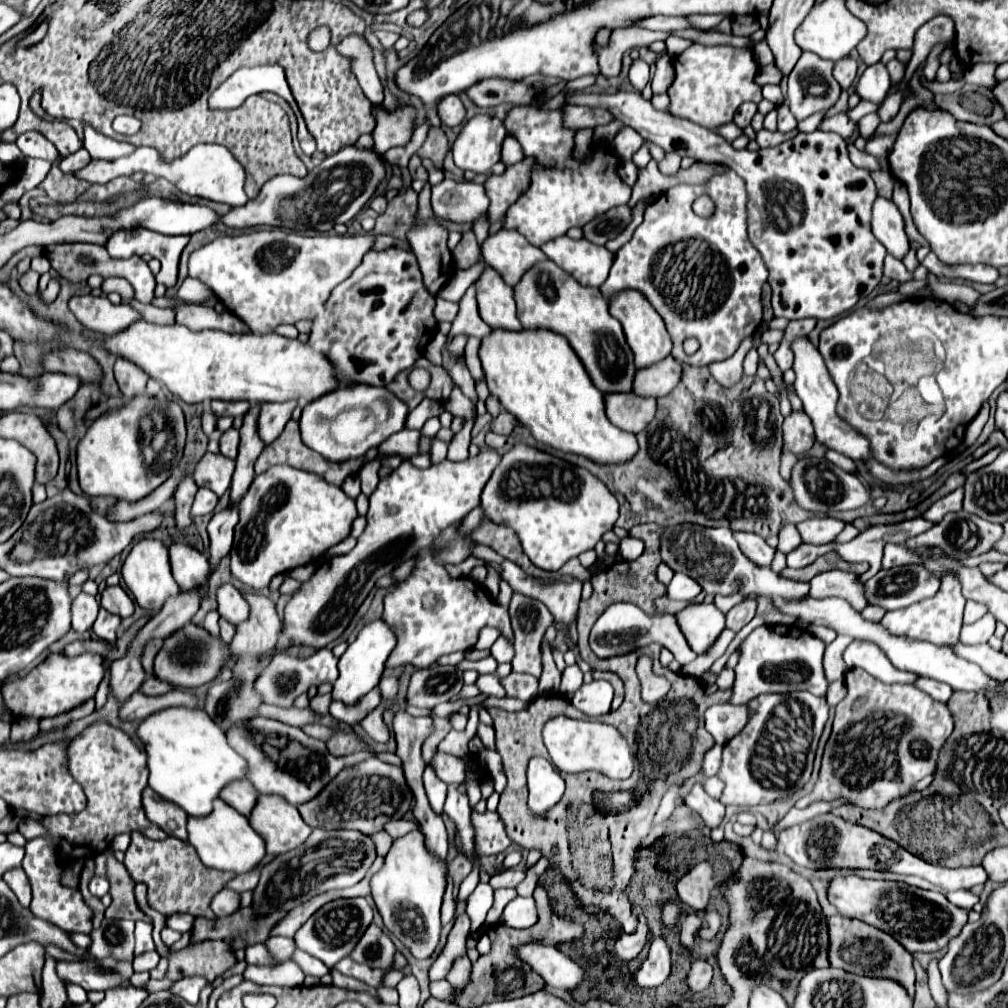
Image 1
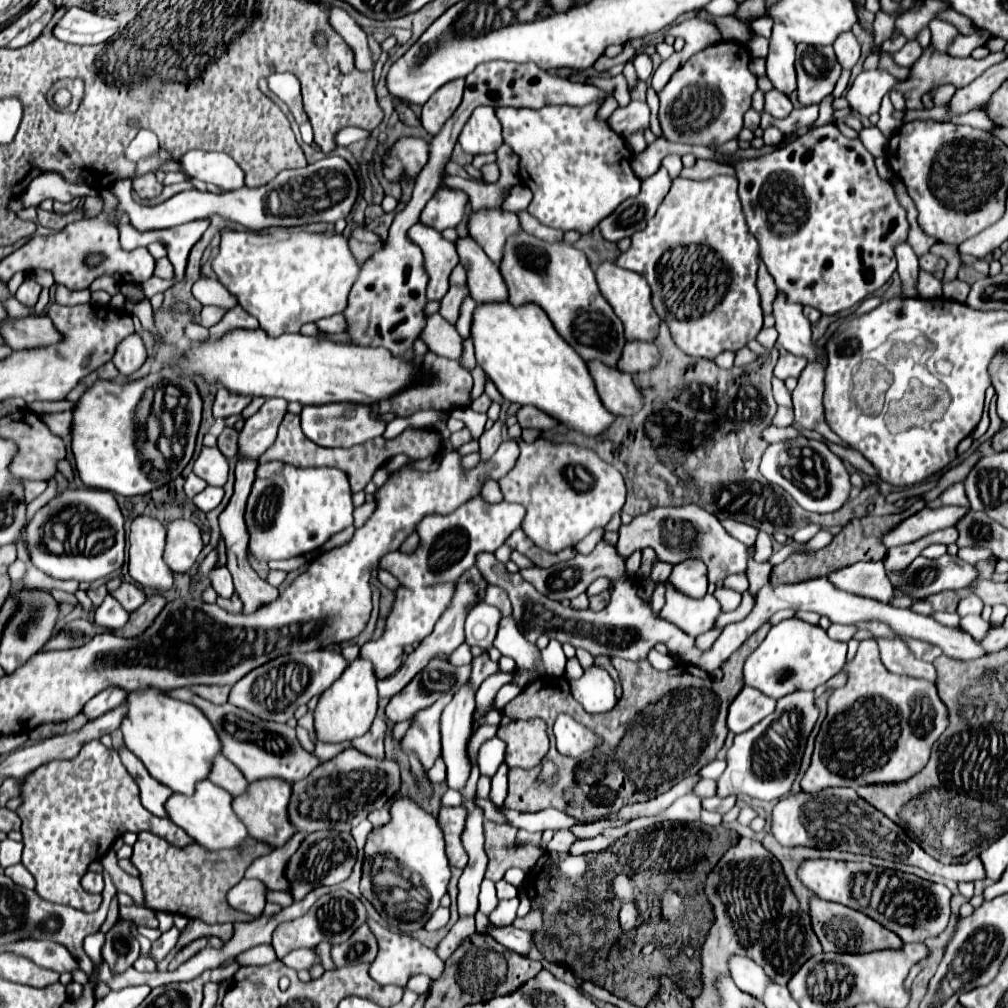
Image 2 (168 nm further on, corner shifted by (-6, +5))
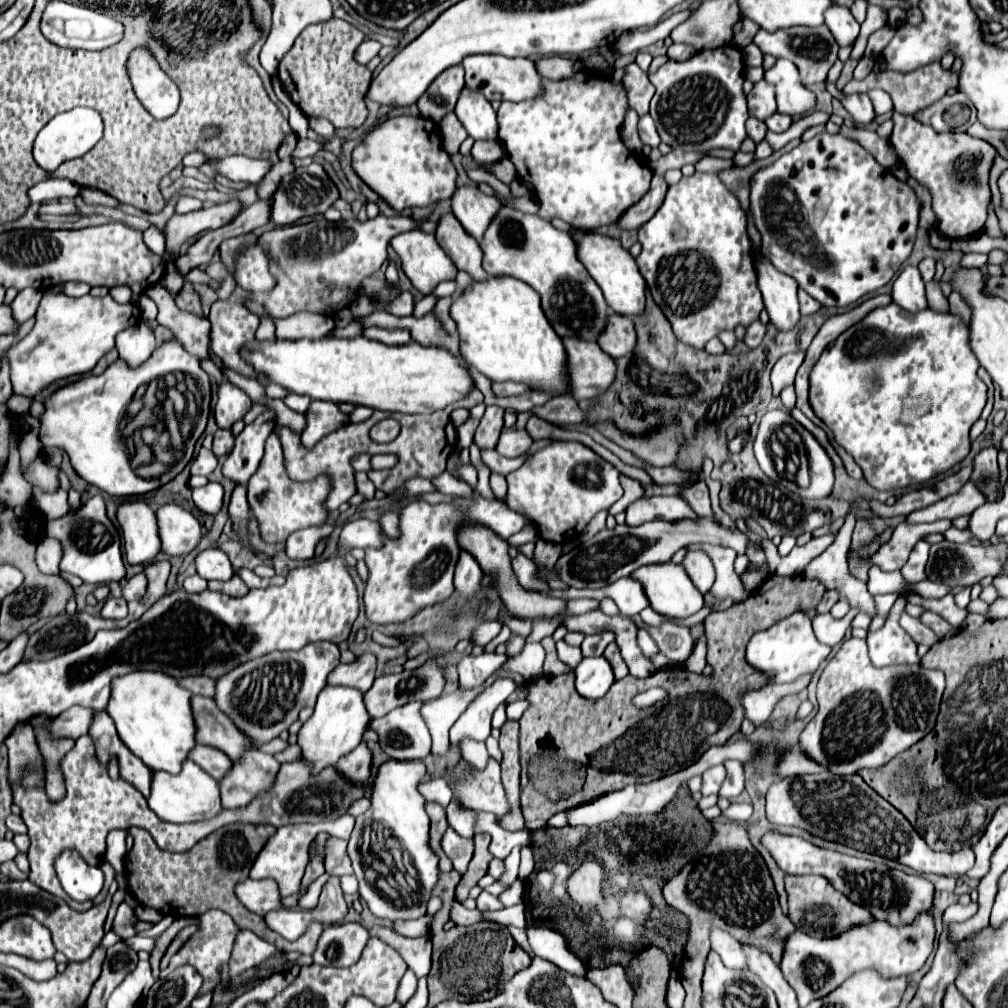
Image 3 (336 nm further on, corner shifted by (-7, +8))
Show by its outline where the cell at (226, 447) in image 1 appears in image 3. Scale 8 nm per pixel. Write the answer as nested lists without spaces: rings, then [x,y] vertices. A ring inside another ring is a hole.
[[[216,430],[216,434],[214,434],[214,446],[212,446],[212,450],[216,452],[216,456],[218,458],[228,456],[230,450],[232,450],[232,446],[234,446],[234,434],[232,434],[232,430]]]

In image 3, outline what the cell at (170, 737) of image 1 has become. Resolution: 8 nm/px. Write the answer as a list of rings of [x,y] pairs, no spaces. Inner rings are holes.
[[[132,672],[112,682],[112,696],[106,712],[116,724],[120,740],[138,756],[150,770],[180,774],[184,760],[198,744],[198,726],[190,708],[190,692],[162,672]]]

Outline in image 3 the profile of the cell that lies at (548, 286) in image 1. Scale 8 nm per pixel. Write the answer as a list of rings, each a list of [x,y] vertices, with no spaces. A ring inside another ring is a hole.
[[[504,206],[498,212],[498,216],[492,220],[480,246],[484,250],[482,264],[490,276],[512,276],[516,280],[530,284],[542,296],[542,310],[560,338],[580,338],[586,342],[596,342],[600,338],[602,330],[606,330],[610,308],[608,308],[602,292],[598,290],[598,284],[586,272],[584,264],[578,262],[578,246],[574,244],[574,240],[568,232],[556,230],[550,222],[546,222],[538,216],[522,214],[520,210]]]

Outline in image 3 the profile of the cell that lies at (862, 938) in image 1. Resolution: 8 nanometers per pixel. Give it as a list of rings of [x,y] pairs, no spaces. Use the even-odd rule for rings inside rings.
[[[786,876],[786,890],[788,890],[788,904],[790,904],[790,920],[796,924],[796,928],[808,936],[814,938],[832,938],[836,934],[844,934],[844,930],[850,930],[852,926],[872,922],[872,914],[850,902],[844,894],[834,890],[834,886],[820,878],[820,876]]]

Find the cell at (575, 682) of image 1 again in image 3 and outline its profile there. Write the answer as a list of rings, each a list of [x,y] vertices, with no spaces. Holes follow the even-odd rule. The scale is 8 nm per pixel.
[[[564,640],[556,642],[556,650],[558,650],[558,658],[568,664],[570,668],[576,668],[582,660],[582,654],[580,654],[580,648],[574,648],[574,646],[568,646]]]

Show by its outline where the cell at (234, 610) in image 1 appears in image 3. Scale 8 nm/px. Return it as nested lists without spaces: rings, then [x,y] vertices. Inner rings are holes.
[[[208,548],[200,552],[196,556],[196,570],[198,570],[198,576],[202,576],[204,580],[226,582],[234,576],[232,564],[220,548]]]

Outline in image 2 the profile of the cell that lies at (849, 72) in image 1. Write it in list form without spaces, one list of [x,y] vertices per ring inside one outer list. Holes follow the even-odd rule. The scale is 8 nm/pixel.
[[[851,31],[841,33],[835,39],[833,47],[835,47],[835,53],[837,53],[837,59],[839,59],[841,67],[845,67],[845,69],[851,69],[857,63],[859,55],[861,55],[859,43],[857,43],[857,39],[855,39],[855,35]]]

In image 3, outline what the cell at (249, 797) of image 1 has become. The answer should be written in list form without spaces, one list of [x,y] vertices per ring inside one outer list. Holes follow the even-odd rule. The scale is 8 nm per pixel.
[[[196,746],[190,752],[190,760],[196,762],[202,770],[206,770],[212,778],[222,780],[224,774],[228,774],[228,770],[232,770],[232,762],[226,754],[222,754],[222,750],[214,750],[212,746]]]

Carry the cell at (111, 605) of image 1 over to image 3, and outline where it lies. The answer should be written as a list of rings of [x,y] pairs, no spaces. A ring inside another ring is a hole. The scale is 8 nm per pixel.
[[[136,574],[134,578],[128,580],[128,584],[124,586],[122,594],[124,594],[124,600],[126,602],[132,602],[132,600],[140,600],[144,594],[146,594],[146,576],[144,574]]]

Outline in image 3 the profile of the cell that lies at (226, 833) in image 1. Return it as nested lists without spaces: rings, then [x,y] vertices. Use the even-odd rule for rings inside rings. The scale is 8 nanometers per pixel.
[[[186,760],[178,776],[172,776],[168,772],[154,772],[152,794],[148,798],[148,806],[156,812],[158,818],[166,822],[174,822],[174,824],[210,820],[222,812],[220,786],[208,772],[200,770],[200,766],[196,766],[192,760]]]

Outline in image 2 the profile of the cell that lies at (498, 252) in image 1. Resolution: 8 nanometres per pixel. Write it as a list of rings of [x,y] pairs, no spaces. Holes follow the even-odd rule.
[[[501,207],[471,211],[467,221],[469,235],[481,245],[493,263],[499,263],[503,257],[503,241],[507,241],[507,237],[519,229],[521,225],[517,215]]]

